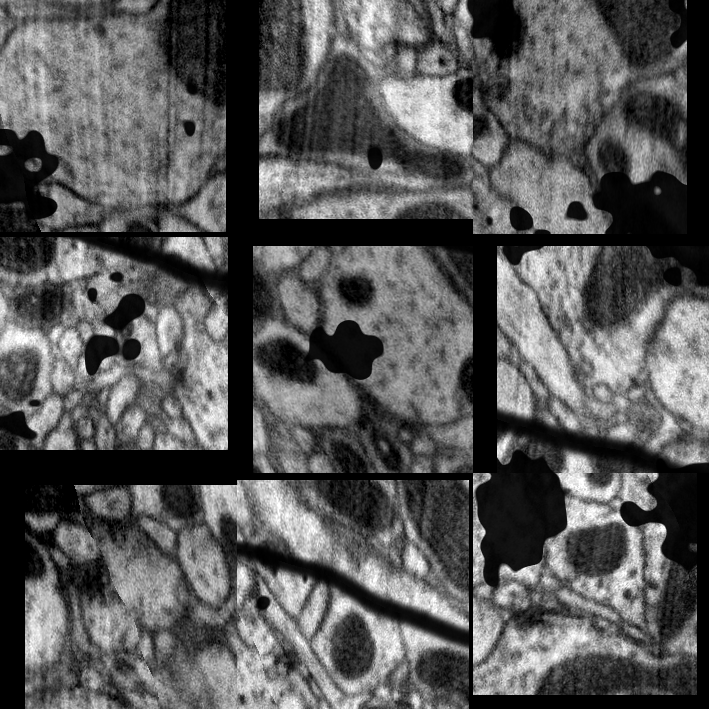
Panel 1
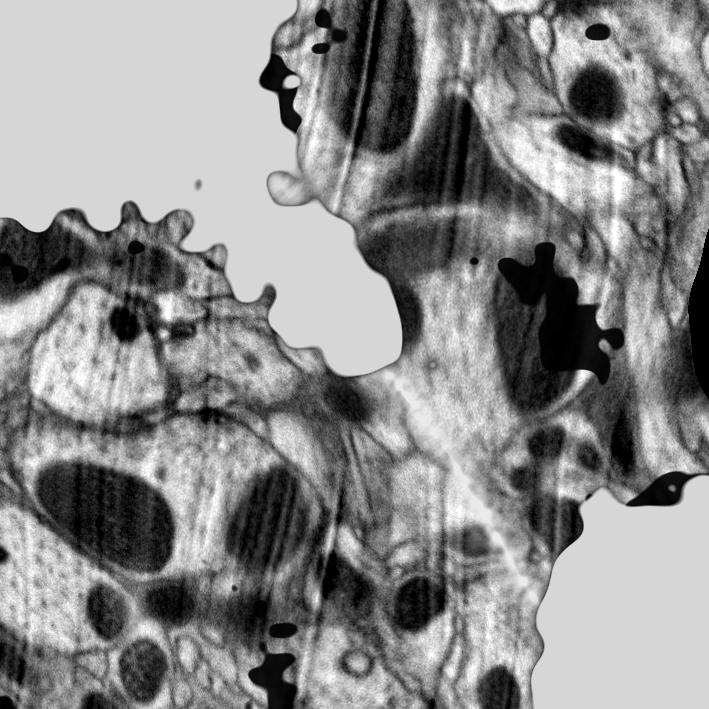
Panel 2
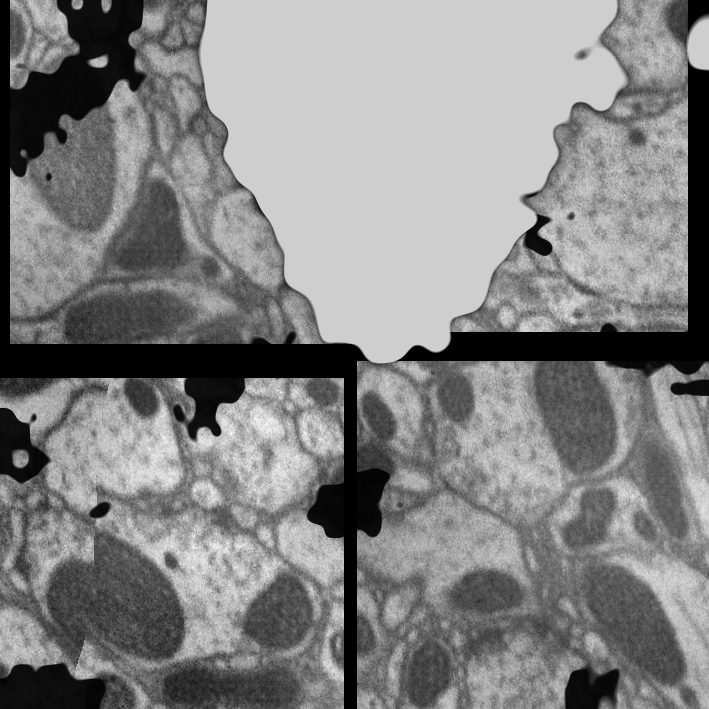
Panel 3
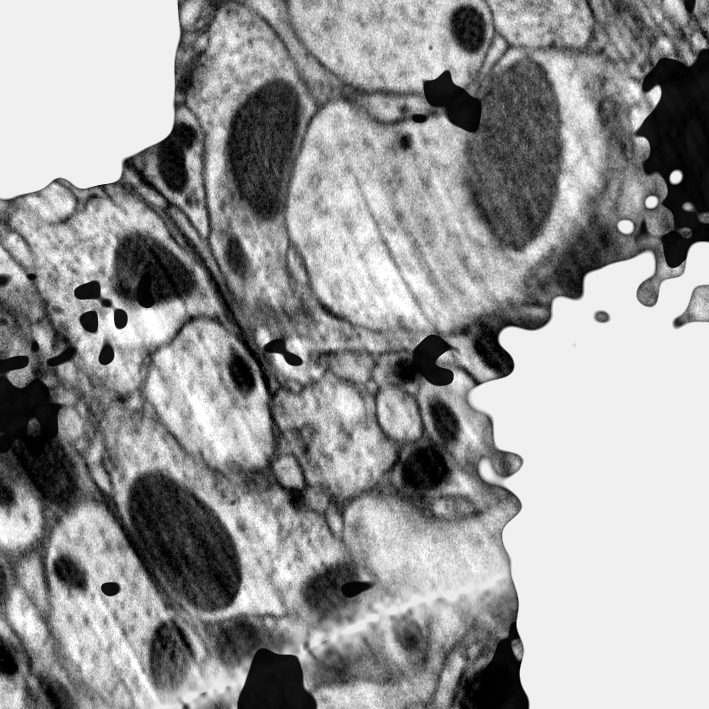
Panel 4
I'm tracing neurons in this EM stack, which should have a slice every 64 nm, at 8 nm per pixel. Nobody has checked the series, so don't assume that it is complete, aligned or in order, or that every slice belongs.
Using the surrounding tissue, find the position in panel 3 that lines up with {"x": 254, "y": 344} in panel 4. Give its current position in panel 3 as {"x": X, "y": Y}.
{"x": 497, "y": 324}

